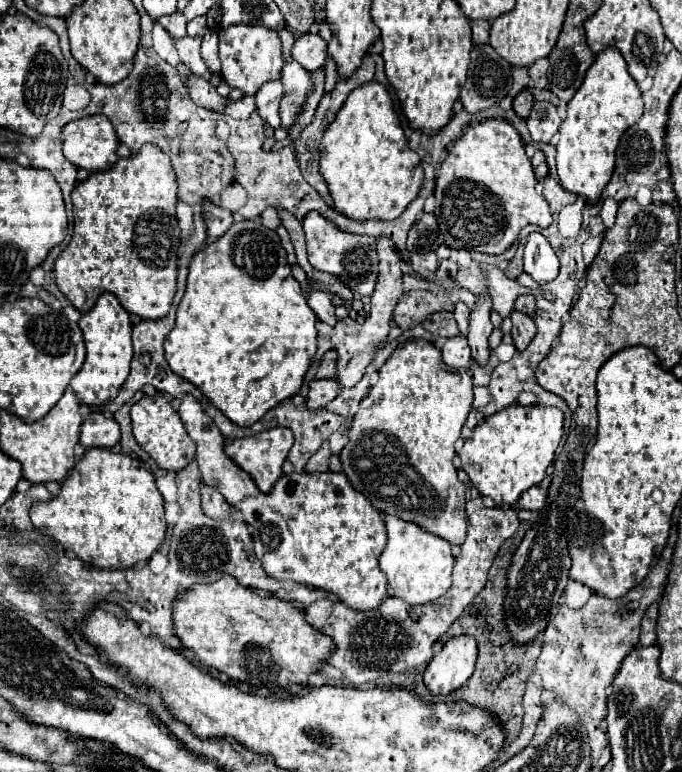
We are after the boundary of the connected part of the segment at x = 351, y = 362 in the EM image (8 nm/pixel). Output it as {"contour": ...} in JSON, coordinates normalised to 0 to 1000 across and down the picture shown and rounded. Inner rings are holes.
{"contour":[[[557,304],[551,310],[551,325],[554,325],[554,367],[548,374],[548,395],[543,403],[543,411],[534,416],[534,421],[521,420],[521,416],[507,412],[504,416],[496,416],[487,431],[487,447],[490,455],[496,457],[496,486],[493,494],[499,496],[499,501],[519,501],[531,486],[537,473],[545,468],[545,460],[551,455],[551,447],[563,444],[566,434],[572,431],[572,413],[575,413],[575,403],[581,390],[589,382],[589,335],[581,330],[575,312],[566,304]]]}

